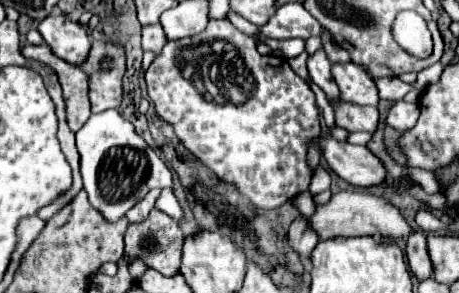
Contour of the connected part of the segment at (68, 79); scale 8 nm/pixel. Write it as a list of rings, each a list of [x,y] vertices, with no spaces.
[[[26,44],[22,48],[22,56],[44,62],[56,72],[66,102],[66,122],[72,132],[78,132],[84,126],[84,122],[90,118],[90,102],[88,102],[90,76],[80,68],[76,68],[74,64],[68,64],[66,60],[54,56],[54,52],[50,52],[46,44],[40,46]]]

